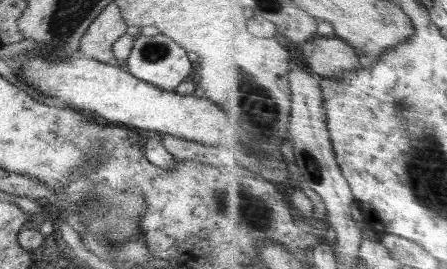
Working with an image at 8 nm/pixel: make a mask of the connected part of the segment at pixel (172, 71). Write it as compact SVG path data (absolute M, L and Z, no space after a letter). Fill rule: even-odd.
M162 33L156 36L140 34L134 40L126 65L128 65L128 71L134 77L146 83L151 83L154 87L161 88L164 91L176 91L178 84L187 80L196 66L188 60L186 52L173 39Z

